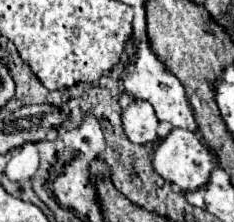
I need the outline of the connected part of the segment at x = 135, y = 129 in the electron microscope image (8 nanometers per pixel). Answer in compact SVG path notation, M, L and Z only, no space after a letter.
M133 100L123 112L123 130L125 136L135 144L149 144L157 138L159 120L153 112L153 106L145 100Z

